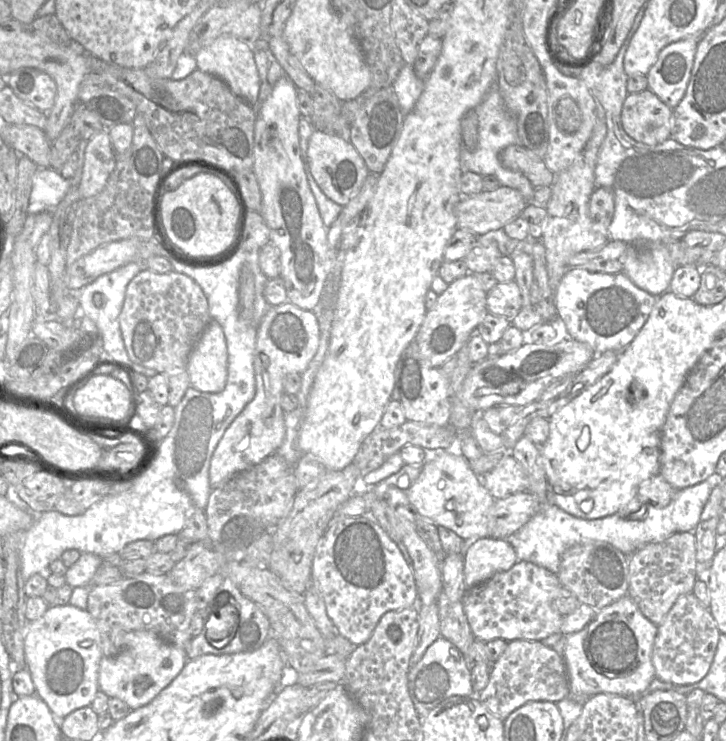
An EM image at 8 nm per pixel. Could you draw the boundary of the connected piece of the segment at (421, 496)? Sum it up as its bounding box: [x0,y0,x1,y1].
[406,450,495,547]

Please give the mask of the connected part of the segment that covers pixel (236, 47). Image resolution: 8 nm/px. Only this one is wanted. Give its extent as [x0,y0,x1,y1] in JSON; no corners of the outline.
[195,36,260,105]

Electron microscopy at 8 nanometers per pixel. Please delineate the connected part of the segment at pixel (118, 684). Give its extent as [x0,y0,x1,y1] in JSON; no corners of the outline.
[98,630,187,710]

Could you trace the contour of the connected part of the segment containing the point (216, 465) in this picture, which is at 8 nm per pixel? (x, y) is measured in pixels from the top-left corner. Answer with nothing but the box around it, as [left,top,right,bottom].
[209,302,320,489]

